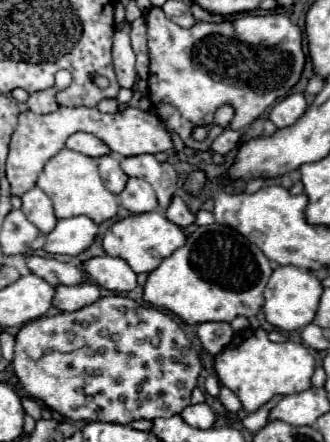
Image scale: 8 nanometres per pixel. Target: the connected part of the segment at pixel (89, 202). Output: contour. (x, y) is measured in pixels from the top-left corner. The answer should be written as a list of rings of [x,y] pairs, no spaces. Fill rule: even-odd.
[[[62,149],[58,155],[54,155],[44,169],[38,175],[36,183],[54,203],[54,213],[58,219],[86,215],[94,223],[104,223],[112,219],[118,213],[118,201],[116,195],[110,193],[98,175],[98,165],[94,157],[88,157],[84,153],[76,153],[70,149]]]

